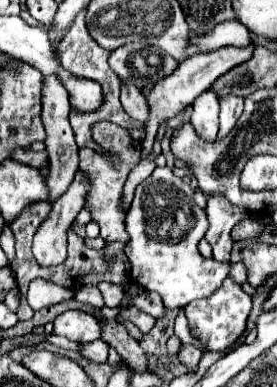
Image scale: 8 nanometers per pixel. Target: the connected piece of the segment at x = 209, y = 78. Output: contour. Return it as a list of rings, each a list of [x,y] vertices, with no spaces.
[[[254,44],[246,46],[246,48],[238,48],[238,46],[224,46],[222,50],[212,50],[210,54],[192,54],[188,56],[184,62],[178,64],[178,68],[166,76],[164,80],[160,80],[156,84],[156,88],[152,90],[152,94],[148,96],[148,104],[150,104],[150,118],[146,124],[146,138],[141,142],[141,160],[146,159],[152,151],[154,136],[158,130],[158,124],[162,120],[168,120],[172,116],[176,116],[180,110],[184,110],[186,106],[190,106],[194,102],[194,98],[202,92],[208,90],[222,74],[230,72],[234,66],[246,62],[250,58],[250,54],[254,52]]]

